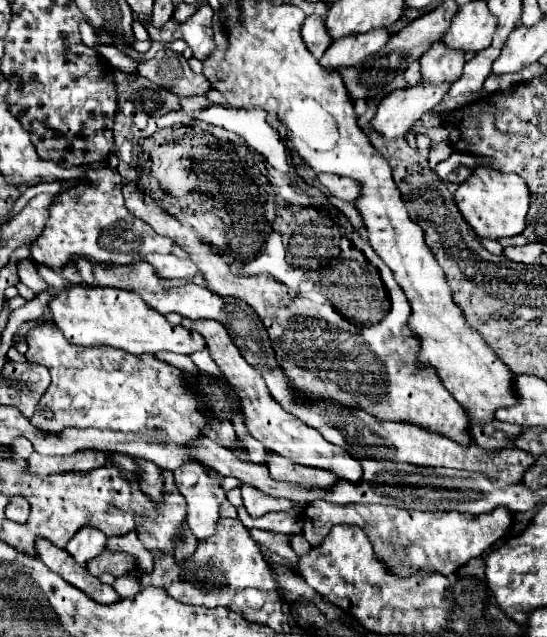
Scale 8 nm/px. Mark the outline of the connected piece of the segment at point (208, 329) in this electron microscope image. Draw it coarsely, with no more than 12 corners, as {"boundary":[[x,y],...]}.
{"boundary":[[188,321],[242,403],[248,433],[296,465],[358,483],[362,465],[284,411],[226,327]]}

